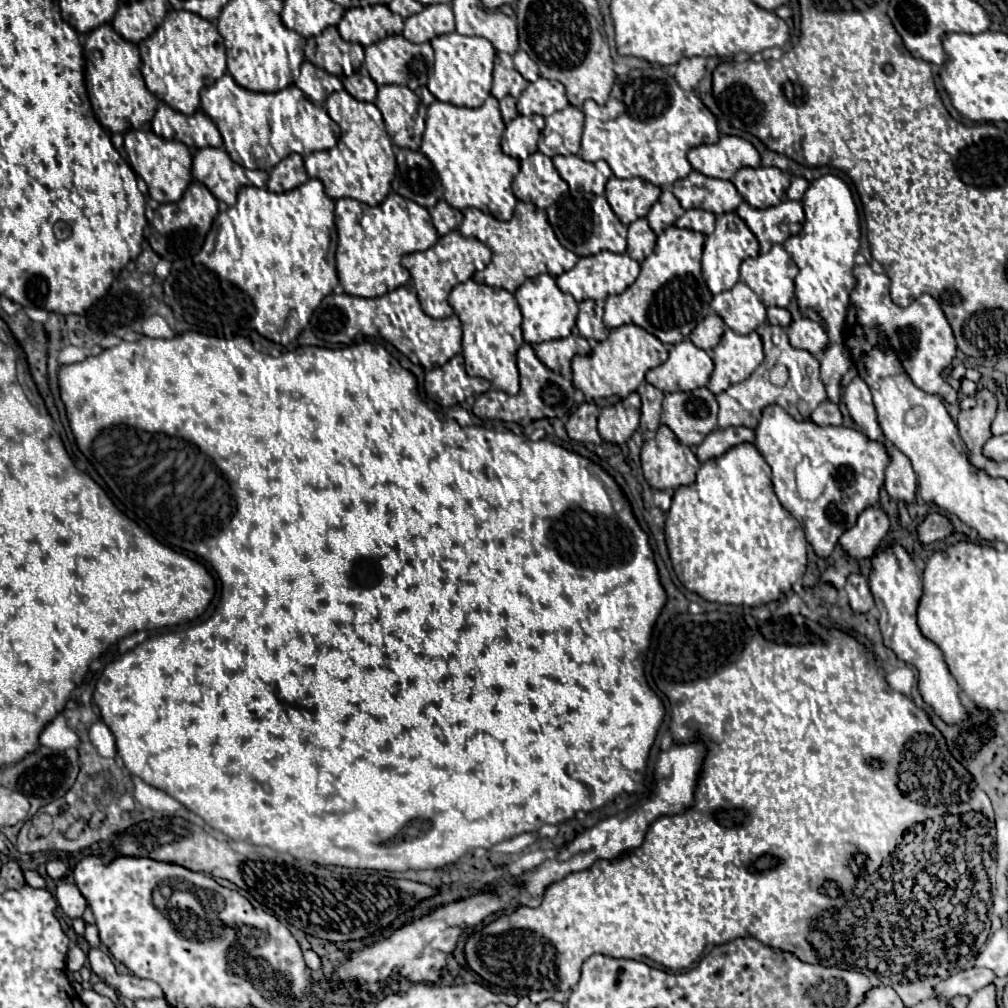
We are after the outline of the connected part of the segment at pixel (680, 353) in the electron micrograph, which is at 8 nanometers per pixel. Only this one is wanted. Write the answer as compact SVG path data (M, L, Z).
M682 340L670 346L666 362L646 372L646 382L662 392L688 392L706 386L712 370L710 356L690 340Z

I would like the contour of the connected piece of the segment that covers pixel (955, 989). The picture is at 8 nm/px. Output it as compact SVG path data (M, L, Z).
M968 968L958 972L956 976L950 976L948 980L938 984L938 998L950 1000L954 996L972 996L976 990L984 988L986 984L994 982L996 974L988 968Z

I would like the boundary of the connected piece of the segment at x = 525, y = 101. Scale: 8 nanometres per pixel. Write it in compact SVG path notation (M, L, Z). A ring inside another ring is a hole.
M538 78L536 82L528 84L528 88L518 98L518 112L524 116L550 116L552 112L564 110L568 106L566 90L556 80Z

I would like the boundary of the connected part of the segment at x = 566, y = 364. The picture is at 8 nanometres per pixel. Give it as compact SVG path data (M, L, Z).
M566 336L550 342L540 342L534 346L534 352L540 362L544 362L554 372L570 376L570 360L576 354L590 354L590 344L580 336Z

